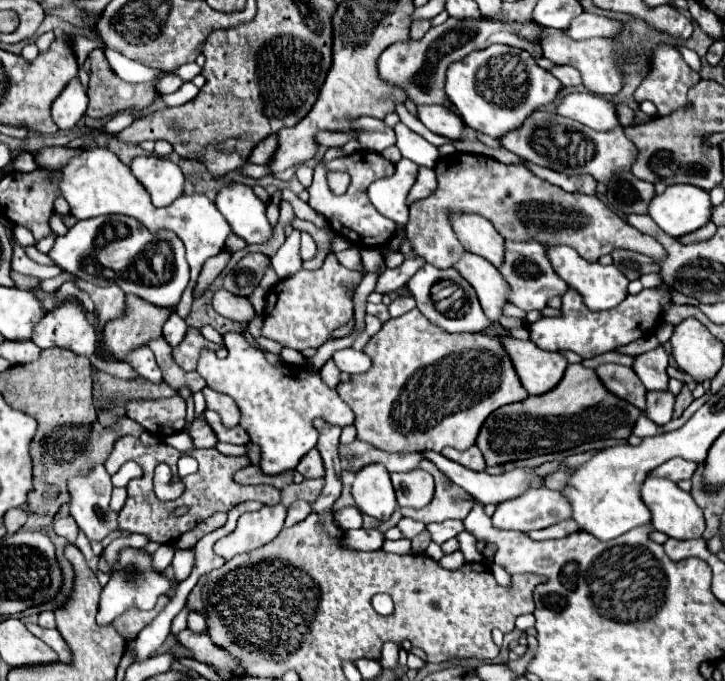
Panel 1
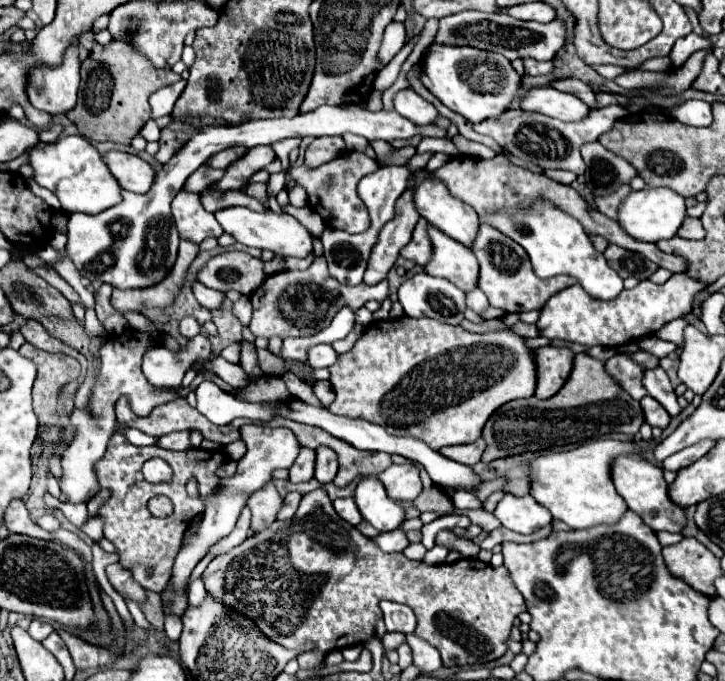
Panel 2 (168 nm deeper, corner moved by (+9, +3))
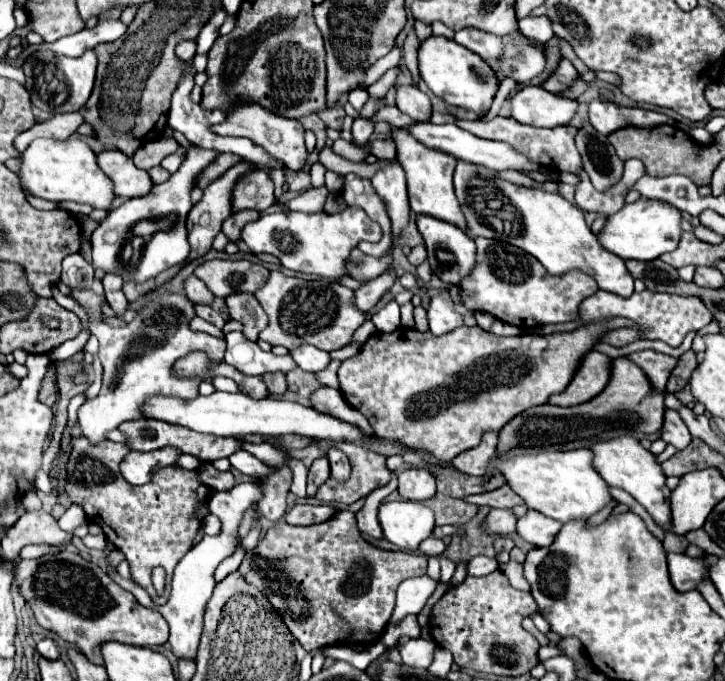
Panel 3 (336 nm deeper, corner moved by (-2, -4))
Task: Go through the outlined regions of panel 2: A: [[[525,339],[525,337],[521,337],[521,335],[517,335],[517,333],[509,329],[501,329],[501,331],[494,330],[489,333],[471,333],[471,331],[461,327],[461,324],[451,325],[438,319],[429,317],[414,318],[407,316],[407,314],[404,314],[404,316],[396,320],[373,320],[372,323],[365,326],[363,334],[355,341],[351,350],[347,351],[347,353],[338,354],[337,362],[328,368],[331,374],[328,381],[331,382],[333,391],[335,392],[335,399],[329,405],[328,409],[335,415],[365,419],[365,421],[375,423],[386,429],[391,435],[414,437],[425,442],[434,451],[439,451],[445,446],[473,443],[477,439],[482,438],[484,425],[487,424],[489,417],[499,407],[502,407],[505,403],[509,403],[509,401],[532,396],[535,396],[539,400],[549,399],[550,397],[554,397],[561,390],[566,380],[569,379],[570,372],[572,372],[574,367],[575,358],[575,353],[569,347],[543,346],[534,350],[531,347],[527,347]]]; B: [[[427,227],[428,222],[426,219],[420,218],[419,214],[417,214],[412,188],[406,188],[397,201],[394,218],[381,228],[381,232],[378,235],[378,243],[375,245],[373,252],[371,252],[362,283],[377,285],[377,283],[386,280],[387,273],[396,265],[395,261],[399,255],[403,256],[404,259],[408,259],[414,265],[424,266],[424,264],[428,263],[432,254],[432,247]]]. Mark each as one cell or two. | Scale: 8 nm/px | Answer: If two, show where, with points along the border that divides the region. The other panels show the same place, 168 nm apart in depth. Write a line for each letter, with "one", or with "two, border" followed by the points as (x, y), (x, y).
A: two, border (534, 350), (534, 360), (536, 363), (534, 395)
B: two, border (419, 217), (414, 225), (411, 237), (400, 250), (400, 254)

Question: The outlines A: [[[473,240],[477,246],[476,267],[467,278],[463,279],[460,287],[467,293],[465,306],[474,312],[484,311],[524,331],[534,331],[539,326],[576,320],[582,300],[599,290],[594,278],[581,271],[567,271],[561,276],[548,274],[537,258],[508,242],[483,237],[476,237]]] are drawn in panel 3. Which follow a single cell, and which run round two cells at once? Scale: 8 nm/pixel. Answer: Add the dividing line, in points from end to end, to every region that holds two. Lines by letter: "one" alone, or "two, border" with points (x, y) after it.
A: one

